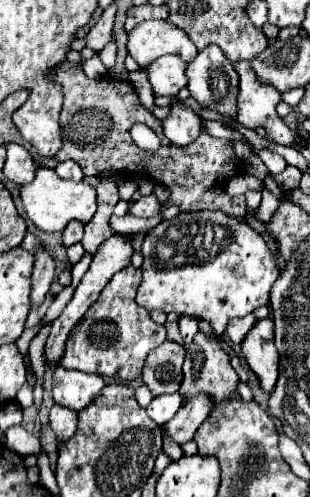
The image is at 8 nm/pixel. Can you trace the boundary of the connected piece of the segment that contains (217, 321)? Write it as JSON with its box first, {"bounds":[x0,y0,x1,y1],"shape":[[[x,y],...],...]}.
{"bounds":[135,212,279,336],"shape":[[[179,212],[173,220],[159,222],[143,240],[143,282],[137,290],[135,302],[145,310],[177,312],[181,316],[203,318],[211,322],[219,336],[225,334],[225,326],[231,318],[247,316],[255,308],[269,302],[269,292],[279,272],[275,268],[271,250],[259,232],[255,232],[245,220],[227,216],[223,212]]]}

